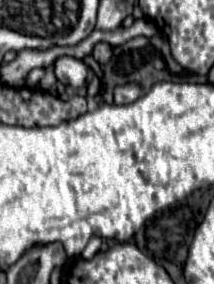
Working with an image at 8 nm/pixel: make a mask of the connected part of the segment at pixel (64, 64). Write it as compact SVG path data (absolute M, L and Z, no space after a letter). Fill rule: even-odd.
M62 56L54 62L54 72L56 72L56 78L58 82L62 82L64 86L70 86L74 90L82 88L86 84L86 64L82 60L76 60L76 58L68 58L68 56Z

